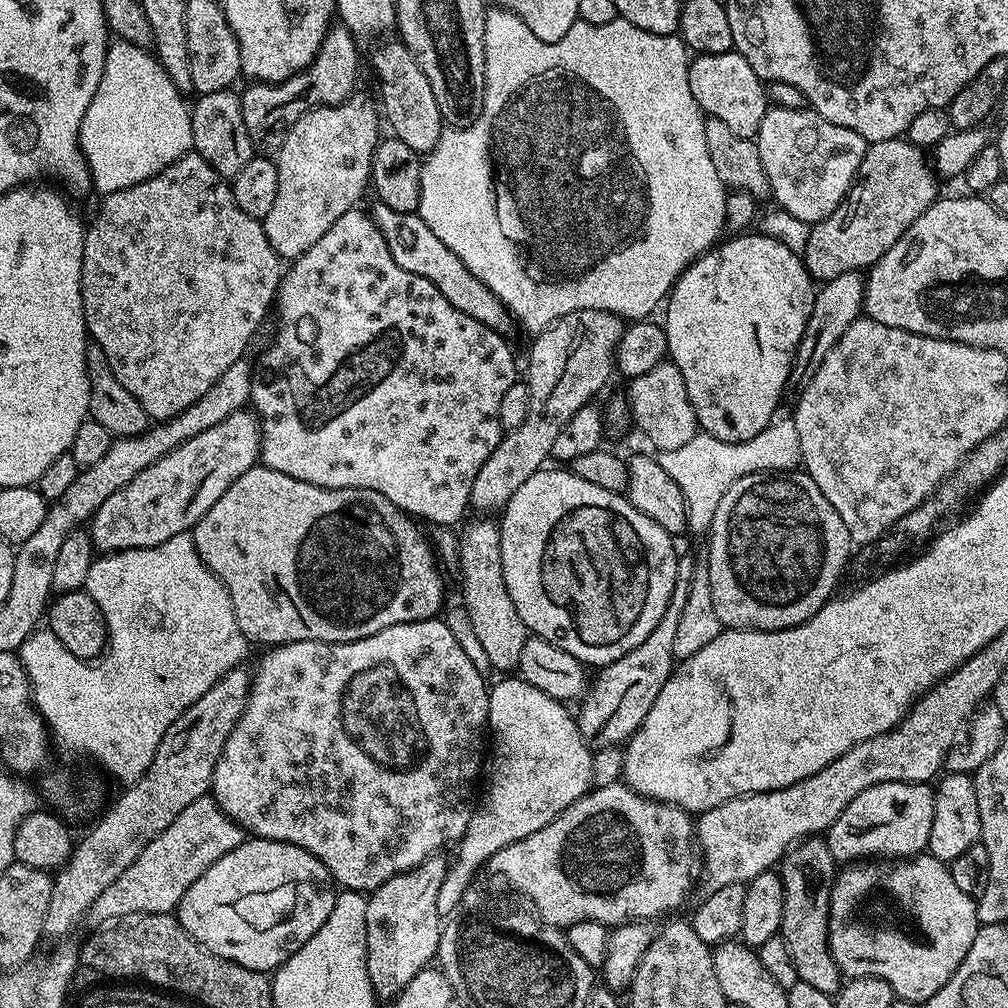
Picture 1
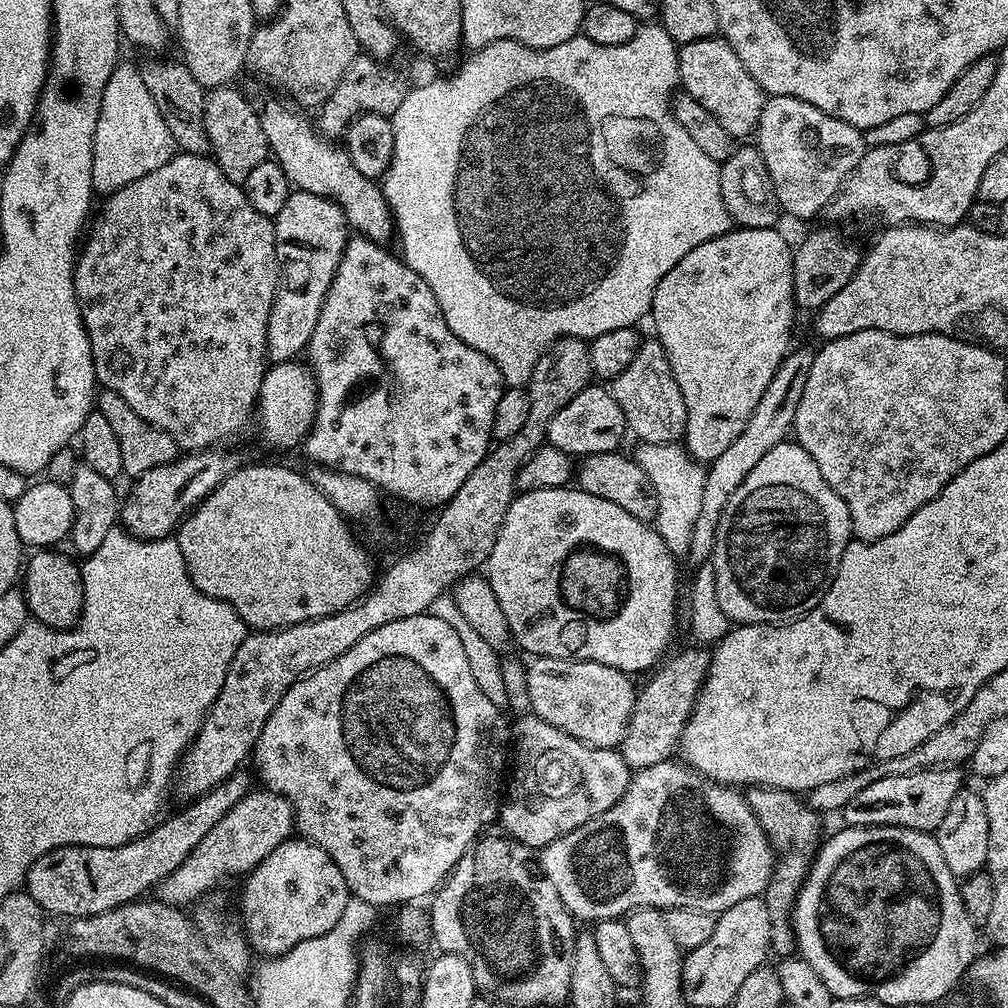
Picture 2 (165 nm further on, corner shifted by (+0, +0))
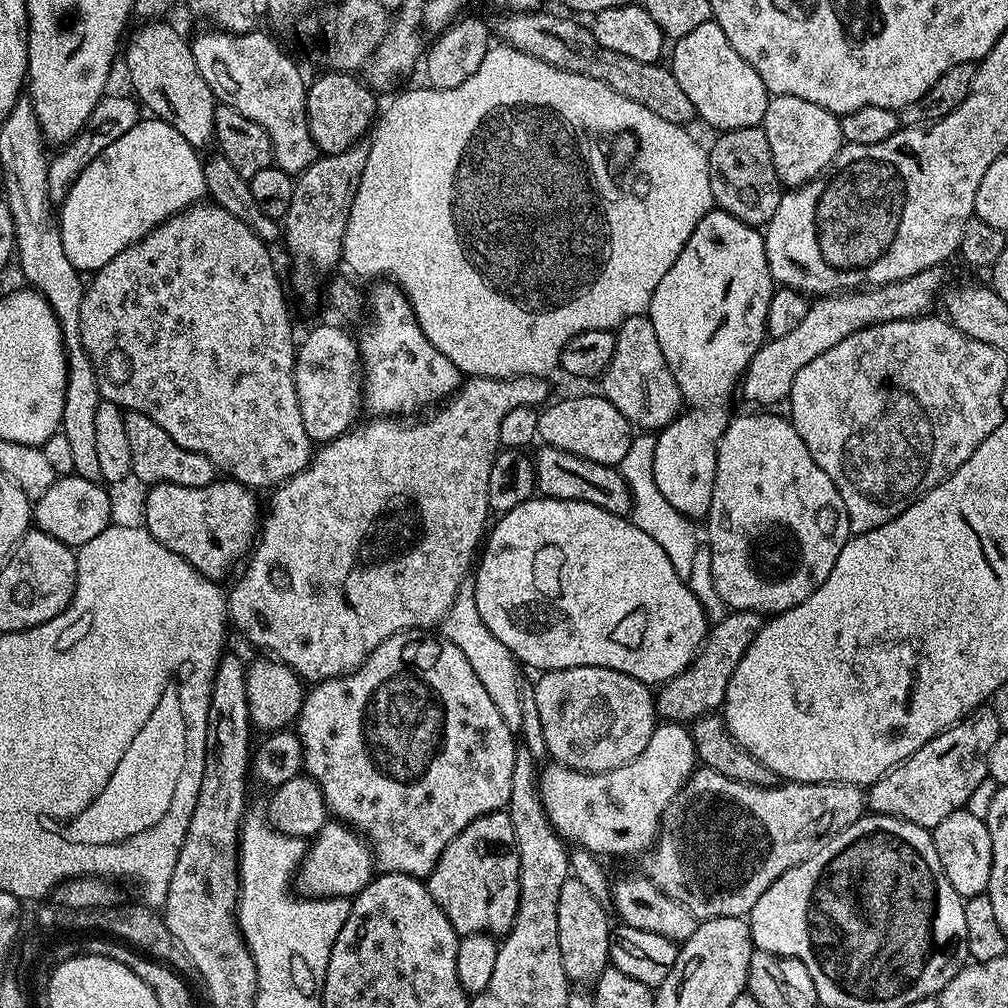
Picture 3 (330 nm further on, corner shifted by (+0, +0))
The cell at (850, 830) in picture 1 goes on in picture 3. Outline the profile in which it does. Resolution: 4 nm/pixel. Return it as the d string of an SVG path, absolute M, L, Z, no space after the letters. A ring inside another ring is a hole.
M992 706L977 708L971 716L939 732L912 757L874 781L866 792L867 807L878 816L896 816L920 828L936 828L946 814L954 814L965 807L974 790L989 777L990 750L994 742L998 742L1001 731L1000 716Z

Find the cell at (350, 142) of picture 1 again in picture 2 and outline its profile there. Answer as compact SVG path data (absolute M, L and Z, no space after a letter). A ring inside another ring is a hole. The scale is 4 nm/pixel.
M358 54L354 62L342 74L342 82L330 94L325 104L319 109L320 116L316 119L317 127L324 136L329 138L341 137L350 121L361 116L364 112L373 112L379 116L392 117L402 106L406 85L404 80L394 69L384 69L385 65L367 54Z

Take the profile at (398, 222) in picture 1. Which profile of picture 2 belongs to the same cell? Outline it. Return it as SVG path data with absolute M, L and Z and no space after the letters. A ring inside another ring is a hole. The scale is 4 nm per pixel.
M270 100L264 108L261 107L260 121L269 151L276 163L282 166L289 185L302 192L335 200L344 211L344 217L353 233L365 236L375 244L387 245L388 239L394 236L394 221L381 185L362 175L343 147L335 148L335 143L322 135L311 121L309 123L296 112L298 110L295 107L280 100Z

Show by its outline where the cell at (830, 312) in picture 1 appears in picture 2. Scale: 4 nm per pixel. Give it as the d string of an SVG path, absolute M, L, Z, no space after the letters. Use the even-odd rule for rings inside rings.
M813 349L789 351L778 366L770 386L766 386L758 406L754 406L754 414L750 414L746 430L742 430L742 434L738 434L738 438L734 438L734 442L726 446L726 450L722 450L722 454L718 454L718 458L714 458L707 465L702 486L702 507L698 509L698 519L694 522L694 535L690 538L687 563L699 566L711 561L718 534L718 522L722 518L722 510L726 510L726 502L730 502L734 490L738 490L738 486L746 482L746 474L750 474L750 470L754 470L758 462L762 462L763 456L770 454L774 446L789 439L798 414L798 402L802 402L802 389L806 386L806 377L810 374L810 366L814 366L815 357L816 352Z

